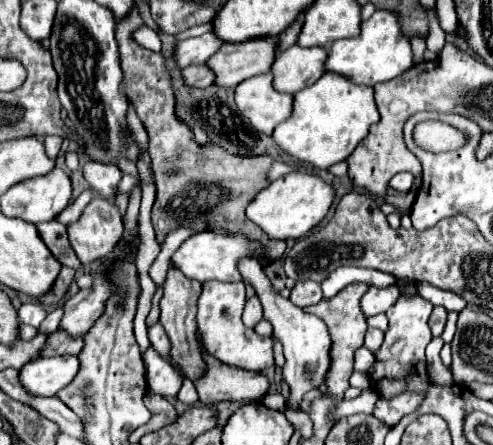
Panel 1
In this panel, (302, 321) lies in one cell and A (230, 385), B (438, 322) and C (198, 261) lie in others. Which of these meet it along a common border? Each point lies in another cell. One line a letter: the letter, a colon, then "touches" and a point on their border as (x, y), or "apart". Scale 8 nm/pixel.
A: apart
B: apart
C: touches (247, 258)

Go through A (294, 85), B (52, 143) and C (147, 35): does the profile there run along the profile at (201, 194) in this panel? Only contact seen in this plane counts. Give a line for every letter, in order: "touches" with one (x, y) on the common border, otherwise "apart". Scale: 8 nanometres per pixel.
A: apart
B: apart
C: touches (140, 45)

